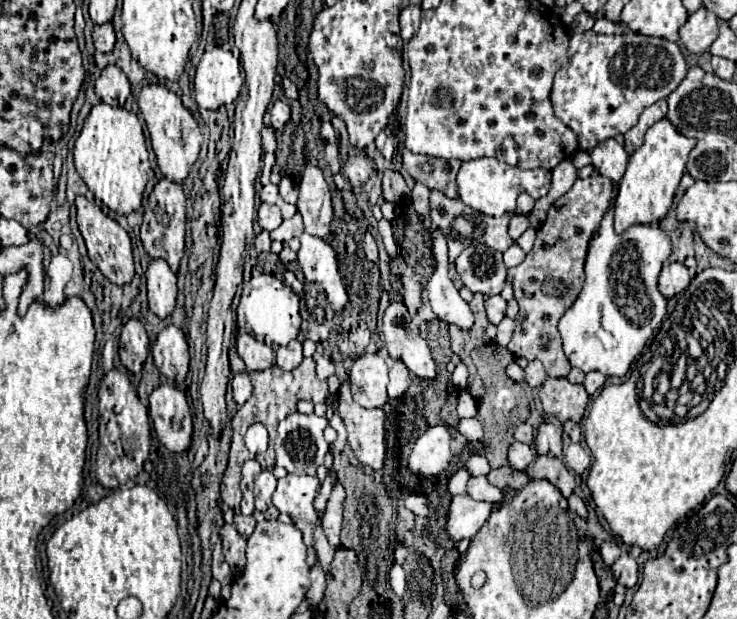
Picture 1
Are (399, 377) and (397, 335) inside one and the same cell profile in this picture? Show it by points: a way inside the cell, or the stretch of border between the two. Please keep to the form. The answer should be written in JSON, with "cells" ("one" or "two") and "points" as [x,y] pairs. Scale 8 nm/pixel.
{"cells":"two","points":[[394,360],[400,359],[400,361],[403,361],[404,365],[406,365],[406,367],[409,369],[409,372],[411,372],[412,376]]}

